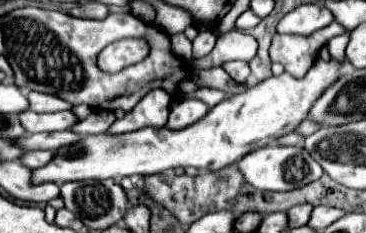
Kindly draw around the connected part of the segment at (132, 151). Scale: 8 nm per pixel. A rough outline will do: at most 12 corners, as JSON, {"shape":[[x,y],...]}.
{"shape":[[269,77],[181,131],[85,135],[31,183],[219,171],[295,131],[341,77]]}

